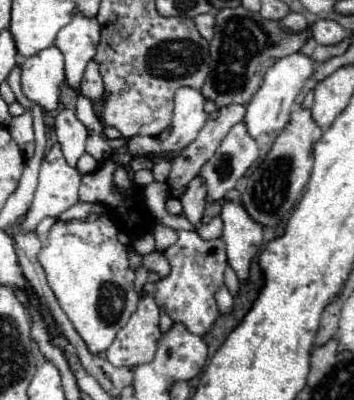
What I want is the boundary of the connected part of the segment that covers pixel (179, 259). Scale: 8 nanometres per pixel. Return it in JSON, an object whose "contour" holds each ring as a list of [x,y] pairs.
{"contour":[[[178,232],[178,242],[164,250],[172,272],[156,284],[154,298],[160,306],[166,308],[168,316],[174,322],[186,324],[192,334],[204,336],[218,316],[218,306],[214,300],[214,292],[224,284],[224,268],[226,268],[226,248],[220,240],[202,240],[198,232]]]}

